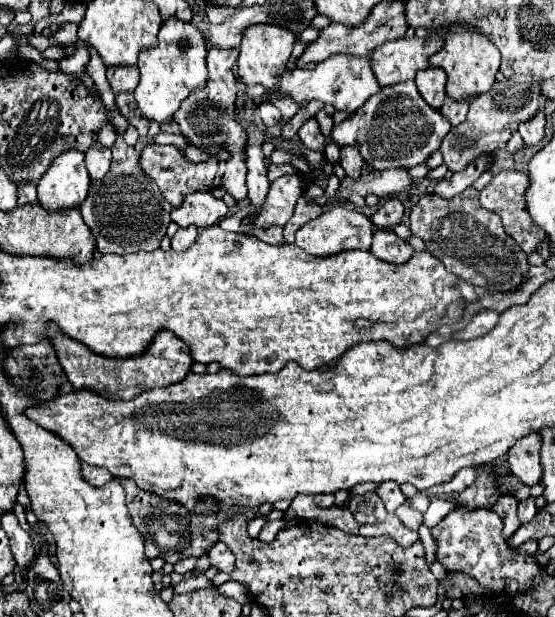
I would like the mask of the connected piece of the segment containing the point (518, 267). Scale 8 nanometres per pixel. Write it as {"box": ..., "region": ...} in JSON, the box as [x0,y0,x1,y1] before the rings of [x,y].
{"box":[409,186,529,292],"region":[[[471,186],[451,200],[423,196],[409,214],[409,230],[425,242],[427,250],[437,256],[449,272],[473,286],[511,292],[519,286],[529,268],[527,254],[521,252],[521,248],[517,248],[517,244],[505,234],[499,214],[483,208],[479,202],[479,190]]]}

